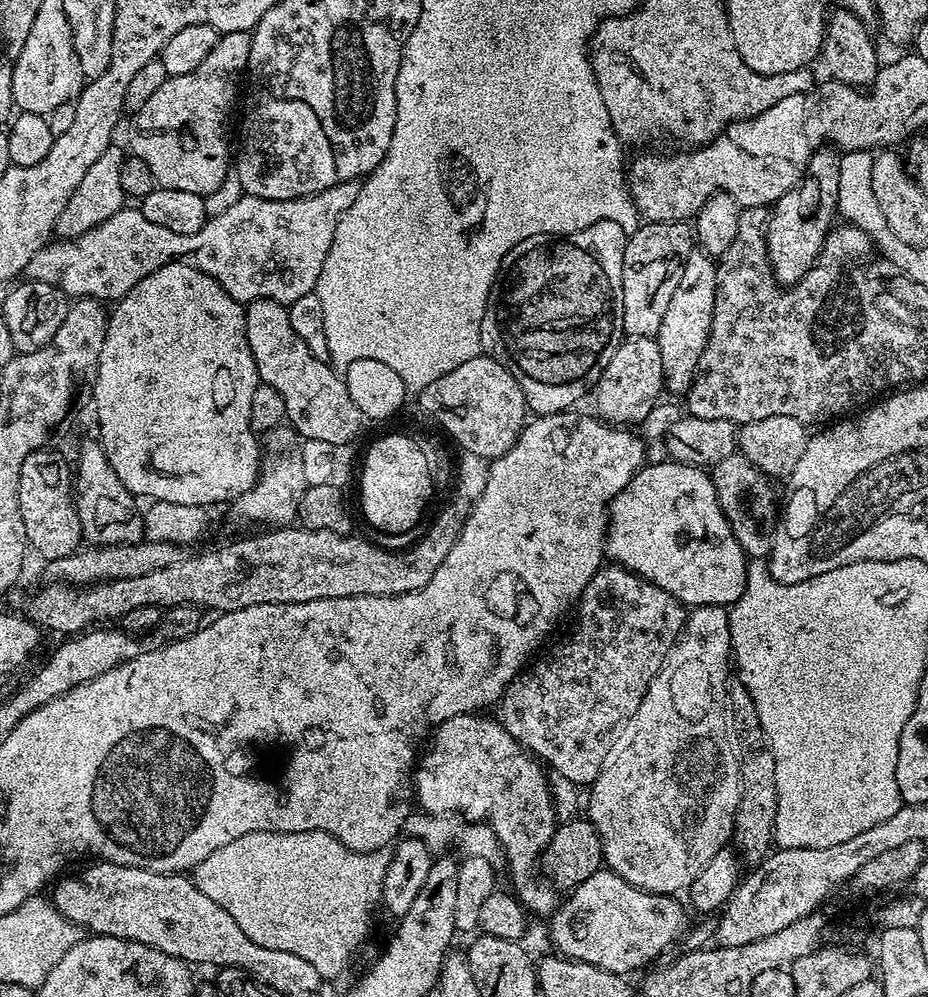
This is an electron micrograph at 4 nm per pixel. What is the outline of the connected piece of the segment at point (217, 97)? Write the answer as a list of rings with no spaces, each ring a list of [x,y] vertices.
[[[225,32],[217,39],[214,50],[206,54],[202,66],[190,74],[169,76],[150,98],[131,117],[131,155],[142,158],[150,166],[150,174],[157,185],[170,190],[186,190],[190,194],[206,197],[230,175],[230,148],[228,152],[228,119],[232,116],[232,103],[236,100],[236,83],[241,83],[250,58],[251,35],[247,32]]]

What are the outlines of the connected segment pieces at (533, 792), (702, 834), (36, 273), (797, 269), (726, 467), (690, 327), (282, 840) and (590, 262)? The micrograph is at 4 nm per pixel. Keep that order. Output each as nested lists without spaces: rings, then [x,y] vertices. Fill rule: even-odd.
[[[467,712],[454,718],[446,718],[446,722],[436,725],[427,744],[414,765],[415,803],[419,807],[421,804],[424,807],[421,809],[433,816],[459,814],[465,820],[484,821],[488,824],[504,849],[506,872],[512,875],[510,888],[516,899],[533,917],[551,917],[558,907],[558,892],[542,875],[538,865],[541,863],[544,848],[556,832],[558,817],[550,780],[549,777],[544,777],[545,769],[541,761],[521,748],[517,740],[510,738],[499,719],[492,717],[491,720],[488,714]]]
[[[698,604],[687,613],[684,630],[680,633],[679,640],[666,654],[658,674],[654,674],[638,710],[634,710],[632,717],[616,733],[614,742],[602,762],[598,778],[590,786],[589,792],[592,793],[588,796],[586,819],[600,836],[603,863],[611,871],[617,872],[623,880],[630,882],[630,886],[653,892],[656,896],[683,893],[694,882],[694,878],[698,878],[698,874],[702,874],[702,870],[706,870],[706,862],[710,862],[710,858],[714,858],[714,854],[718,854],[718,850],[725,848],[734,836],[736,811],[740,801],[740,771],[736,761],[736,751],[732,748],[730,739],[729,717],[726,715],[727,680],[732,660],[728,613],[729,609],[719,604]]]
[[[360,180],[338,182],[338,186],[330,186],[330,190],[293,200],[267,200],[242,194],[238,202],[234,202],[234,206],[226,206],[222,214],[209,216],[198,234],[174,234],[174,230],[165,230],[155,222],[148,221],[139,207],[125,206],[86,234],[60,238],[45,244],[42,250],[38,250],[38,254],[34,254],[34,258],[30,258],[23,275],[30,280],[54,284],[69,298],[88,296],[92,300],[115,302],[122,299],[134,286],[138,286],[142,278],[154,274],[154,270],[167,264],[185,264],[202,270],[202,274],[210,274],[210,278],[220,283],[222,290],[226,290],[230,298],[245,306],[252,300],[262,298],[270,298],[287,306],[298,302],[298,298],[315,292],[322,266],[326,262],[326,254],[330,254],[330,246],[334,242],[334,230],[338,230],[342,214],[346,214],[346,210],[354,206],[360,193],[360,185]]]
[[[831,147],[819,148],[804,168],[801,180],[786,190],[786,194],[782,194],[767,213],[764,242],[768,247],[768,265],[781,286],[797,284],[820,257],[824,240],[834,227],[832,219],[836,220],[838,216],[839,162],[840,156]]]
[[[739,454],[722,458],[722,462],[713,464],[710,475],[718,494],[718,506],[728,519],[730,530],[738,546],[742,546],[745,557],[767,558],[772,552],[778,519],[778,496],[776,500],[776,492],[772,489],[773,481]]]
[[[693,250],[685,256],[682,276],[674,289],[674,294],[671,295],[669,306],[666,307],[661,328],[654,337],[658,342],[658,350],[662,350],[664,387],[669,393],[687,393],[688,386],[692,383],[696,363],[700,360],[704,341],[708,339],[708,322],[712,318],[712,296],[716,293],[716,265],[717,261],[713,257],[699,250]]]
[[[251,832],[214,850],[214,854],[194,870],[194,882],[206,898],[218,902],[218,906],[238,922],[246,938],[258,942],[258,946],[270,946],[270,950],[298,954],[298,958],[310,962],[322,978],[335,981],[368,932],[368,915],[372,912],[372,903],[380,900],[388,858],[389,853],[384,850],[350,850],[325,832]]]
[[[603,220],[602,222],[594,222],[594,226],[586,226],[582,230],[571,232],[568,236],[526,238],[522,242],[518,242],[518,246],[510,249],[506,258],[502,258],[496,281],[492,284],[492,289],[488,295],[486,310],[482,314],[480,350],[483,355],[489,356],[491,360],[502,366],[506,366],[514,374],[518,386],[522,386],[522,394],[528,404],[529,413],[535,414],[537,417],[549,416],[555,412],[567,412],[573,406],[576,406],[572,404],[578,403],[587,392],[589,395],[590,389],[602,374],[602,370],[606,370],[606,362],[610,362],[614,350],[618,347],[620,341],[625,339],[622,304],[622,260],[627,242],[628,236],[622,230],[622,226],[618,226],[618,222]]]

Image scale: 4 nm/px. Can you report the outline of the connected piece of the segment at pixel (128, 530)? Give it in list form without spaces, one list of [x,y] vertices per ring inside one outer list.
[[[99,439],[84,440],[74,458],[74,501],[80,520],[83,541],[91,547],[102,545],[136,544],[146,534],[146,522],[142,508],[136,504],[137,497],[133,496],[126,486],[122,486],[122,478],[114,474],[114,466],[104,453]]]

